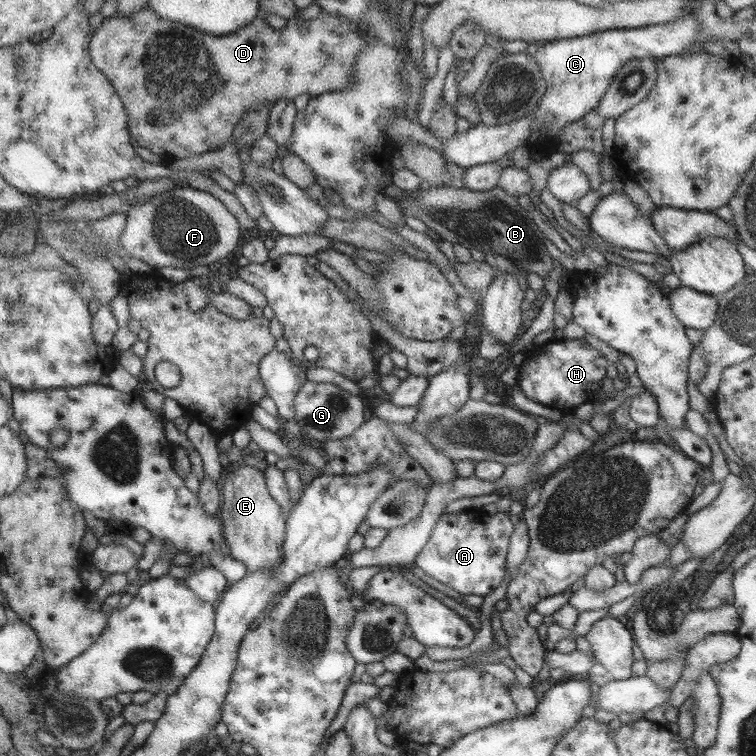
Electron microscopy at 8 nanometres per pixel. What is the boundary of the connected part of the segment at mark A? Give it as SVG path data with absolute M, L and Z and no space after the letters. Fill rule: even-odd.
M445 511L415 563L425 574L451 586L462 595L485 597L496 590L506 576L507 552L515 523L516 518L500 511L487 518L486 522L467 521L465 513L459 516Z

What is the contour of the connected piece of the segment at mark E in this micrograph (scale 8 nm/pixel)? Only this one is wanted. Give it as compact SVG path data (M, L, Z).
M243 464L240 471L236 470L226 476L222 484L222 494L223 502L219 514L225 542L230 547L230 556L247 566L247 574L280 564L283 561L282 545L287 517L269 493L264 472Z

